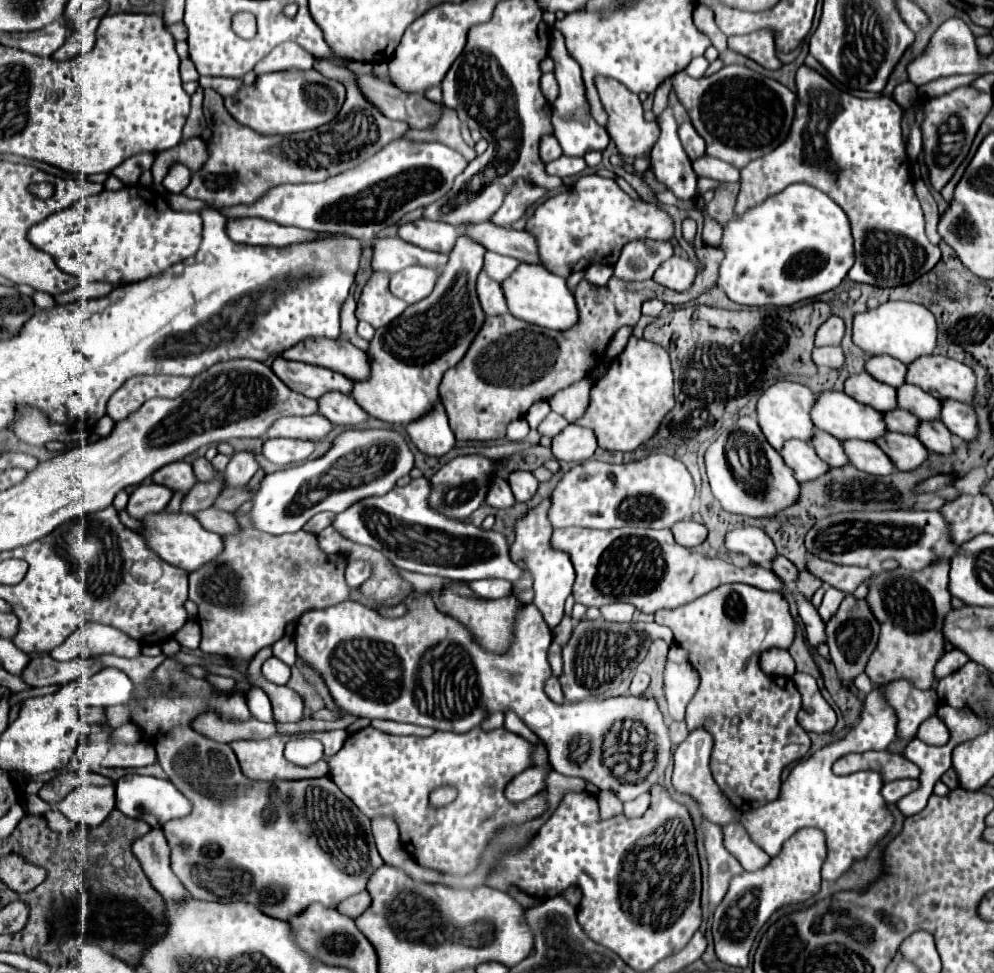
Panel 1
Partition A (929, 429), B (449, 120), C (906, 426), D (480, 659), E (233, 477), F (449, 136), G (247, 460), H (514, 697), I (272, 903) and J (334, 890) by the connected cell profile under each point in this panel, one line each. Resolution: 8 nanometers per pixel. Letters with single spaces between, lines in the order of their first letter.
A
B F
C
D H
E G
I J

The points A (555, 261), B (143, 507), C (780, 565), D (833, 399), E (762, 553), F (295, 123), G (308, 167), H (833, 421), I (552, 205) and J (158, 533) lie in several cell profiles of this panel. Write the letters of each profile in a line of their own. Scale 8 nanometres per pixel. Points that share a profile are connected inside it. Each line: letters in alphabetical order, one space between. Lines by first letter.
A I
B
C
D H
E
F
G
J

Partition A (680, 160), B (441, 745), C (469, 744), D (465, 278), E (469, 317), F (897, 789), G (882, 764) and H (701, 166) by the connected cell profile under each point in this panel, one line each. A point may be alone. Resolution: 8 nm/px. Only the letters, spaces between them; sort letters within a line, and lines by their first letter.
A
B C
D E
F
G
H

